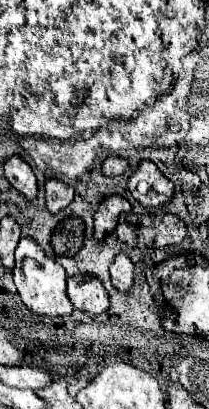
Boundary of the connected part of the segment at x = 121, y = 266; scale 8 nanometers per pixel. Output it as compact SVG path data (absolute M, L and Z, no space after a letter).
M118 253L114 257L114 263L110 265L112 285L126 293L132 287L132 273L134 273L134 265L132 265L130 257L126 253Z

